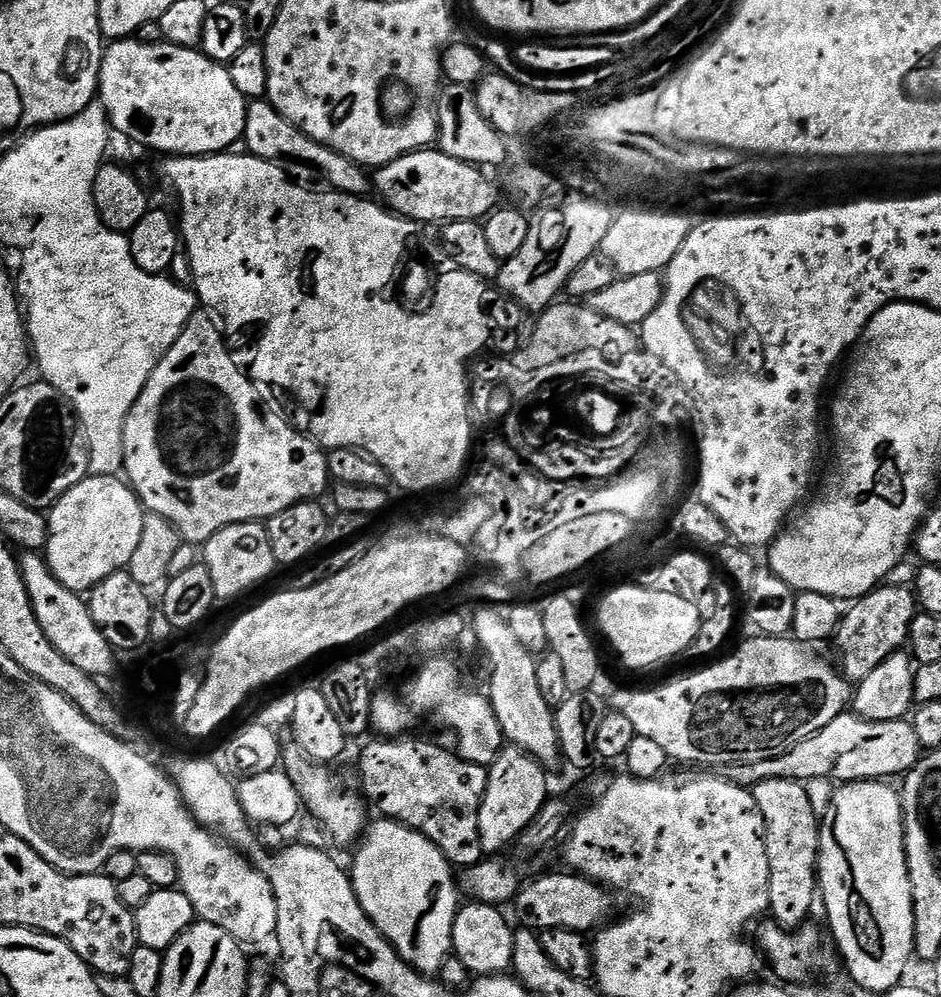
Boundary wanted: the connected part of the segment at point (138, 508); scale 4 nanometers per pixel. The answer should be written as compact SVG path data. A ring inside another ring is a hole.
M90 474L78 482L78 486L70 489L57 504L53 504L47 513L48 569L71 592L91 592L98 582L110 578L110 574L127 569L142 539L145 515L146 509L136 491L119 475Z

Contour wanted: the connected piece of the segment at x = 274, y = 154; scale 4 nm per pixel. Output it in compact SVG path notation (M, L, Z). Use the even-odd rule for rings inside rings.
M265 98L253 100L249 103L246 114L246 130L242 137L242 144L251 155L271 160L273 162L285 162L284 160L297 160L300 164L309 164L312 168L317 168L324 175L324 180L329 189L338 192L348 192L352 196L367 197L370 192L370 176L367 171L356 161L314 142L294 122L282 118L278 110L273 106L272 101Z

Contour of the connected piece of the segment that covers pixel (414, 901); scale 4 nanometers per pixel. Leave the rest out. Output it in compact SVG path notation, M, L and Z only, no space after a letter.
M380 818L377 821L376 825L373 823L367 829L359 845L360 853L357 854L352 868L350 867L352 888L356 891L362 910L366 910L376 929L390 941L398 955L421 976L435 977L443 970L449 956L453 955L454 918L462 907L462 892L458 887L457 873L442 849L421 832L407 828L396 820Z

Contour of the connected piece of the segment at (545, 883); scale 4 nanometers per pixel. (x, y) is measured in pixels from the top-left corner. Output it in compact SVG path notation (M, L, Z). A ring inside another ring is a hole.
M556 872L553 876L540 876L529 884L527 881L516 893L516 916L524 923L521 925L525 929L565 928L588 934L599 929L609 919L607 916L612 912L613 893L605 885L597 884L587 876L564 872Z

